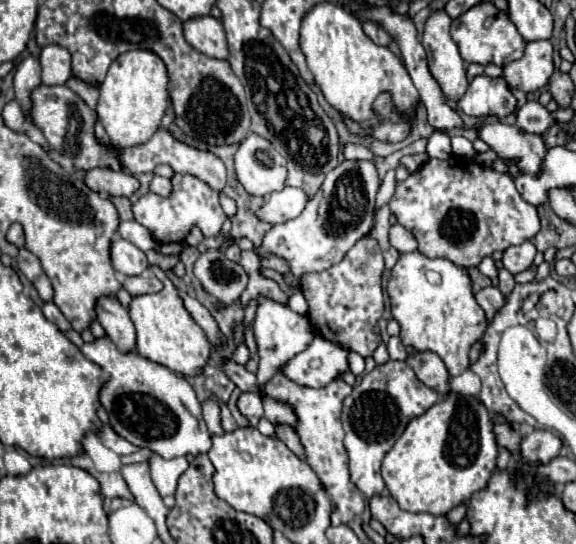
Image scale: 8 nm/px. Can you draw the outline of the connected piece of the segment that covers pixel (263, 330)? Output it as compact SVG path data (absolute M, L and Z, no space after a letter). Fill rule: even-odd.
M264 299L256 311L254 337L256 337L256 345L258 345L258 357L260 357L260 363L258 363L260 367L258 367L256 377L264 385L288 359L302 353L312 343L314 333L312 333L312 325L308 323L306 317L294 313L284 303L278 303L274 299Z

